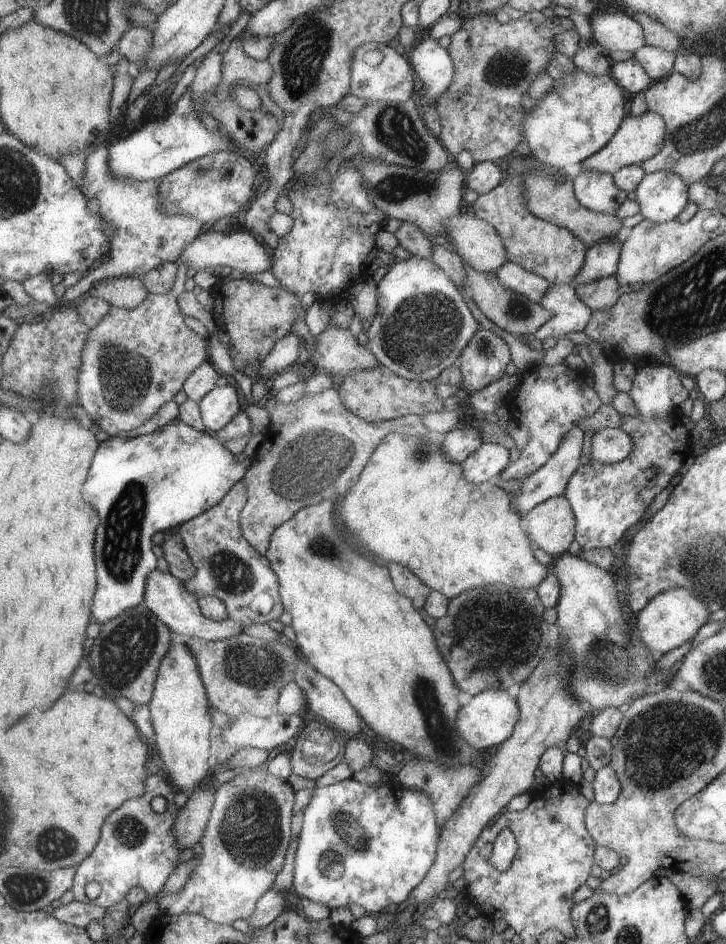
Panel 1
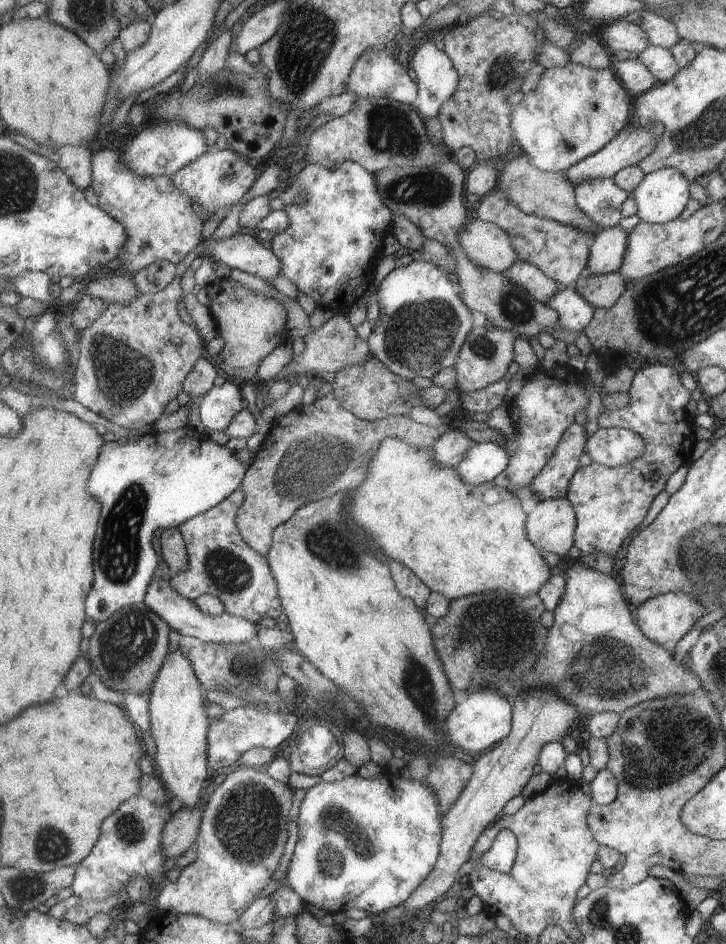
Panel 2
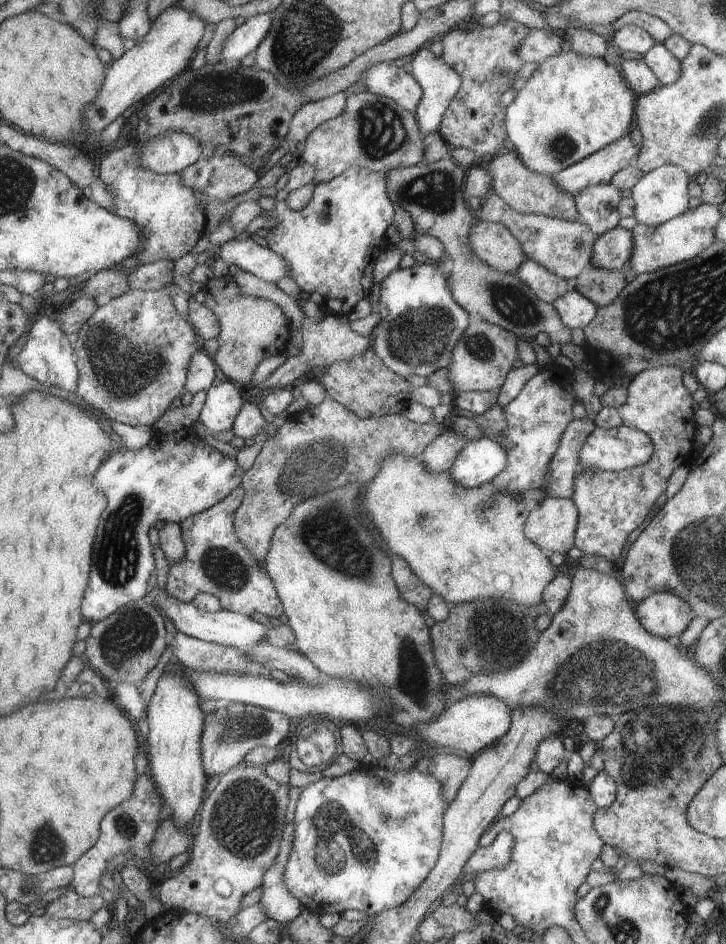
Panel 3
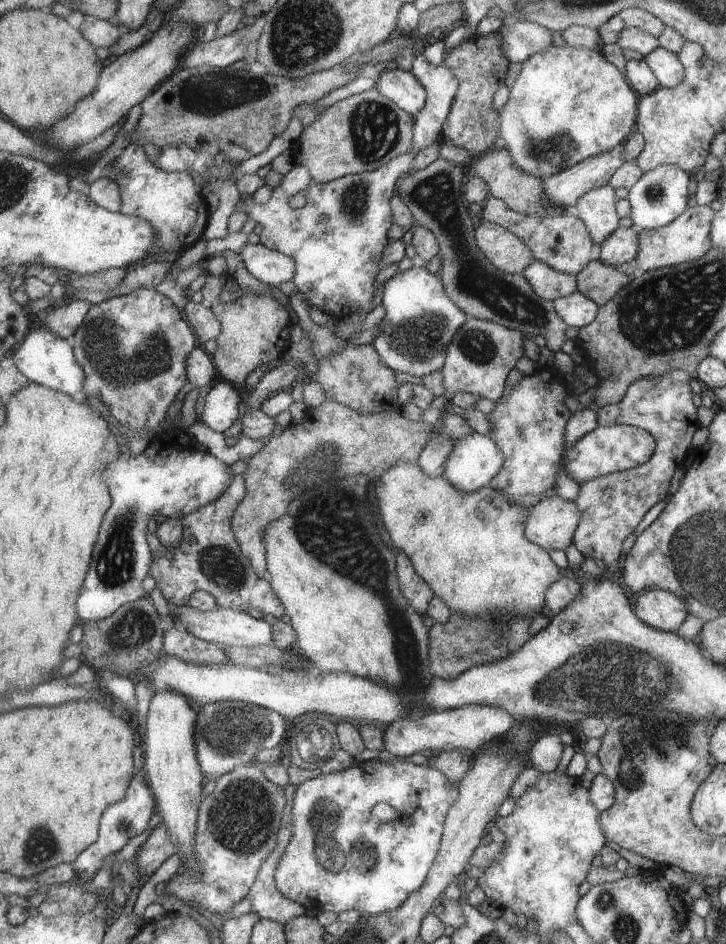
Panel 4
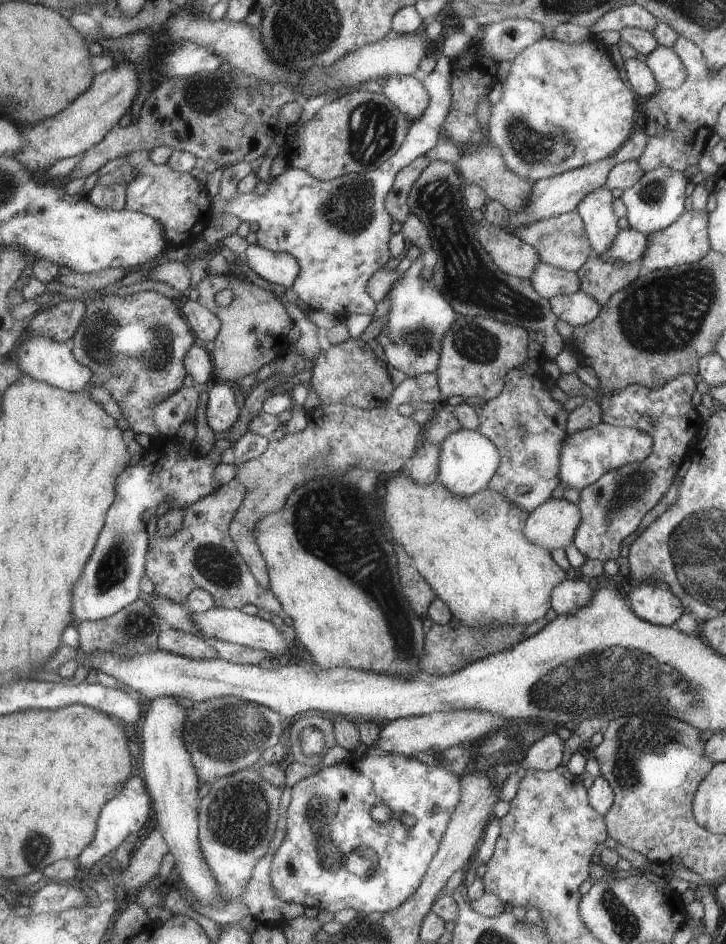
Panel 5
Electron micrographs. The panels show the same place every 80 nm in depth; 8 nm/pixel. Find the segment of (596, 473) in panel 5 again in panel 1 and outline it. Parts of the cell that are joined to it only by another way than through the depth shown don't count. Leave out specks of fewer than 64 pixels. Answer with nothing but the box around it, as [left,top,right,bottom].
[590,428,635,464]

